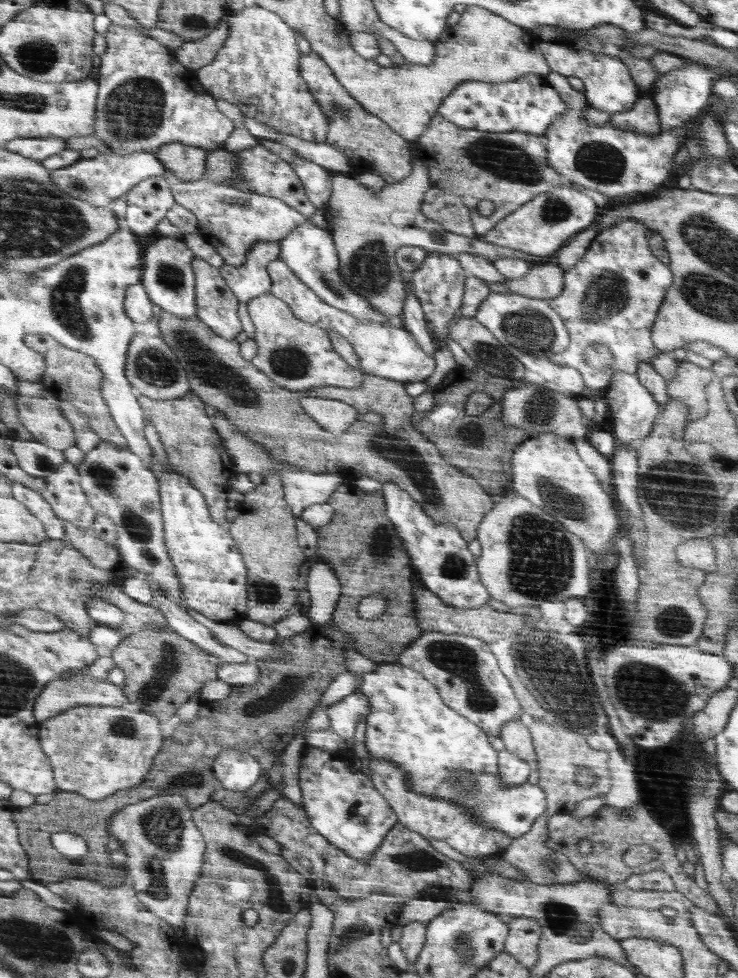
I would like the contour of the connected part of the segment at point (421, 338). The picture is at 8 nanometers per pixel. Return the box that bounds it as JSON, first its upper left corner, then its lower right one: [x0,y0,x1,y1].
[403,293,437,357]

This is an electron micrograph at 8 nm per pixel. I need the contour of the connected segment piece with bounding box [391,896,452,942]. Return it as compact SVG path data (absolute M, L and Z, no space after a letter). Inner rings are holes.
M440 896L404 899L403 902L408 906L403 909L400 924L396 924L396 928L391 928L392 942L399 942L402 938L403 925L415 922L427 923L452 909L451 904Z

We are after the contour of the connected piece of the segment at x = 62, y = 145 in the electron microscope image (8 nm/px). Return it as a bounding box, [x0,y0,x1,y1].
[4,137,69,161]

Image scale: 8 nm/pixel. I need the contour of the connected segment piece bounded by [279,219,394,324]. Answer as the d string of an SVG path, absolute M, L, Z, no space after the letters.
M306 219L290 234L286 234L279 241L279 245L279 259L284 260L288 268L292 268L291 271L301 281L304 281L304 284L307 284L314 292L320 292L320 296L324 296L324 300L328 300L329 305L361 319L366 318L366 320L373 320L382 324L394 324L394 320L388 320L387 316L379 312L379 309L372 308L366 297L360 295L351 288L350 284L347 284L342 271L340 271L339 255L335 248L333 233L330 230L320 228L318 224L312 224L309 219Z

